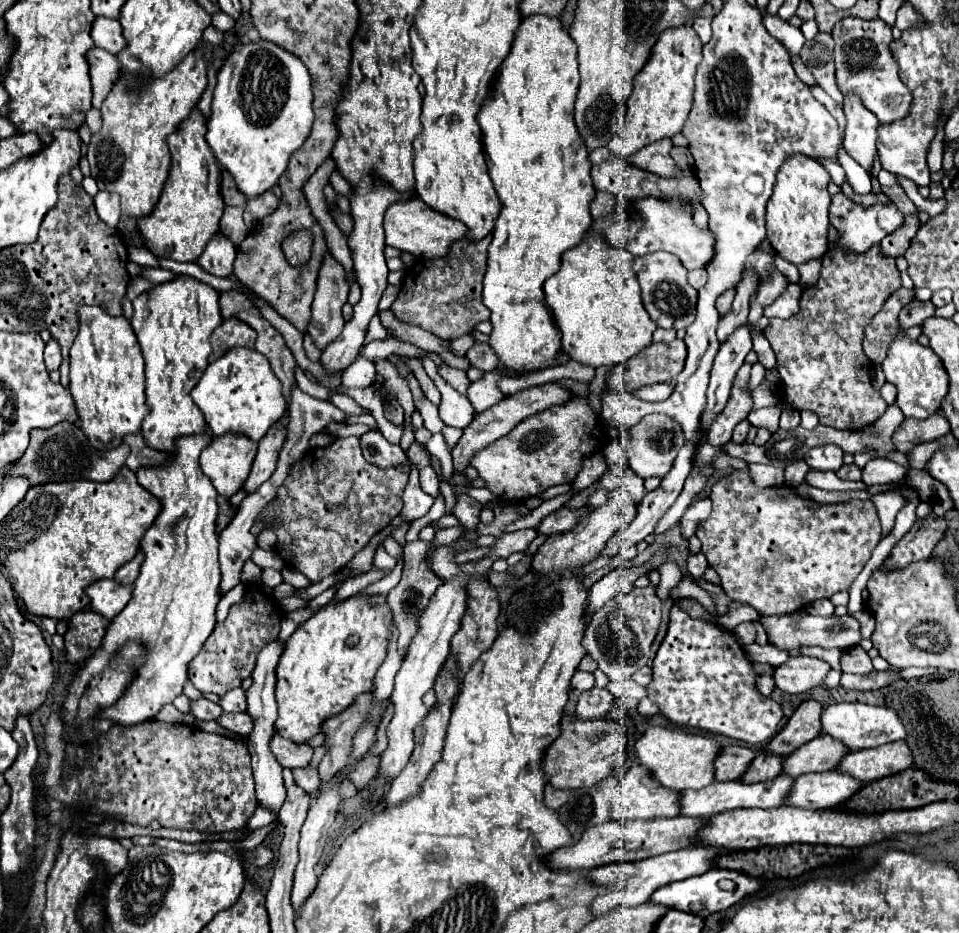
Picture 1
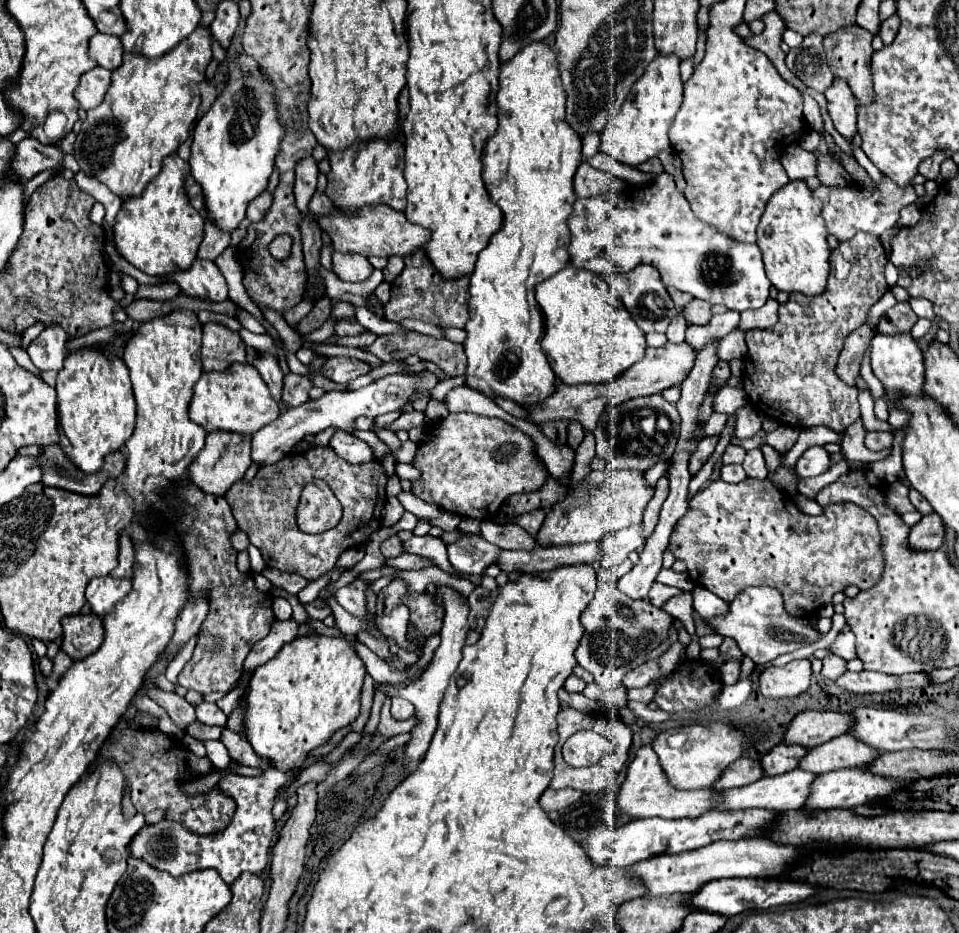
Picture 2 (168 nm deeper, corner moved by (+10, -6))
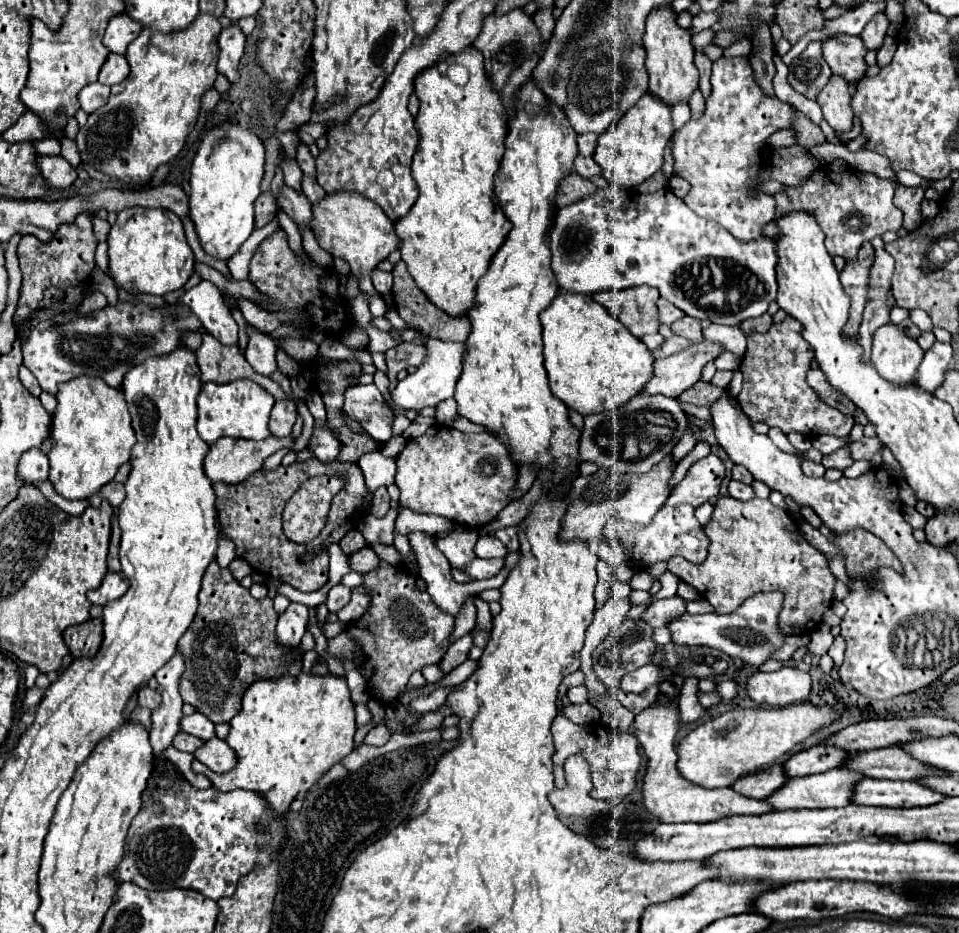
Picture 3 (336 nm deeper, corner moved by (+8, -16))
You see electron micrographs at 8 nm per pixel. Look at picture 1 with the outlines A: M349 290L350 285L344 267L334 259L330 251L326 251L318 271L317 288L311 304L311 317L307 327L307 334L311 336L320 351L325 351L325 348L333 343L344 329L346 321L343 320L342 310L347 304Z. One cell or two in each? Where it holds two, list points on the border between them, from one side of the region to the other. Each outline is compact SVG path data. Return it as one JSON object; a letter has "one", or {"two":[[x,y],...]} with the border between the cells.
{"A":"one"}

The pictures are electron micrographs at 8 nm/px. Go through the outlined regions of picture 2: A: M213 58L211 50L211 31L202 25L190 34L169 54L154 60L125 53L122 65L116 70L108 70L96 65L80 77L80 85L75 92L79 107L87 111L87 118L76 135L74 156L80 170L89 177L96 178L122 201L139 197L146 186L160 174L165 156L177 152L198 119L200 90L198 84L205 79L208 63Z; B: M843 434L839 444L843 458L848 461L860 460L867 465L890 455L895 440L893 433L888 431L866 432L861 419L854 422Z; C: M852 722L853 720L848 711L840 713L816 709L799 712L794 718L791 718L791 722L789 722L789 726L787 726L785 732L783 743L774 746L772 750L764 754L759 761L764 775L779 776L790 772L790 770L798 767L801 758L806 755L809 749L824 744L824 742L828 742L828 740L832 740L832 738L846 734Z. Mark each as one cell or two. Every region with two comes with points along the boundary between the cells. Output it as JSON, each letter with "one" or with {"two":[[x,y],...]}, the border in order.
{"A":{"two":[[112,71],[109,86],[101,102],[97,106],[86,110]]},"B":{"two":[[866,432],[863,443],[869,449],[874,451],[890,450]]},"C":{"two":[[783,743],[801,745],[807,750]]}}

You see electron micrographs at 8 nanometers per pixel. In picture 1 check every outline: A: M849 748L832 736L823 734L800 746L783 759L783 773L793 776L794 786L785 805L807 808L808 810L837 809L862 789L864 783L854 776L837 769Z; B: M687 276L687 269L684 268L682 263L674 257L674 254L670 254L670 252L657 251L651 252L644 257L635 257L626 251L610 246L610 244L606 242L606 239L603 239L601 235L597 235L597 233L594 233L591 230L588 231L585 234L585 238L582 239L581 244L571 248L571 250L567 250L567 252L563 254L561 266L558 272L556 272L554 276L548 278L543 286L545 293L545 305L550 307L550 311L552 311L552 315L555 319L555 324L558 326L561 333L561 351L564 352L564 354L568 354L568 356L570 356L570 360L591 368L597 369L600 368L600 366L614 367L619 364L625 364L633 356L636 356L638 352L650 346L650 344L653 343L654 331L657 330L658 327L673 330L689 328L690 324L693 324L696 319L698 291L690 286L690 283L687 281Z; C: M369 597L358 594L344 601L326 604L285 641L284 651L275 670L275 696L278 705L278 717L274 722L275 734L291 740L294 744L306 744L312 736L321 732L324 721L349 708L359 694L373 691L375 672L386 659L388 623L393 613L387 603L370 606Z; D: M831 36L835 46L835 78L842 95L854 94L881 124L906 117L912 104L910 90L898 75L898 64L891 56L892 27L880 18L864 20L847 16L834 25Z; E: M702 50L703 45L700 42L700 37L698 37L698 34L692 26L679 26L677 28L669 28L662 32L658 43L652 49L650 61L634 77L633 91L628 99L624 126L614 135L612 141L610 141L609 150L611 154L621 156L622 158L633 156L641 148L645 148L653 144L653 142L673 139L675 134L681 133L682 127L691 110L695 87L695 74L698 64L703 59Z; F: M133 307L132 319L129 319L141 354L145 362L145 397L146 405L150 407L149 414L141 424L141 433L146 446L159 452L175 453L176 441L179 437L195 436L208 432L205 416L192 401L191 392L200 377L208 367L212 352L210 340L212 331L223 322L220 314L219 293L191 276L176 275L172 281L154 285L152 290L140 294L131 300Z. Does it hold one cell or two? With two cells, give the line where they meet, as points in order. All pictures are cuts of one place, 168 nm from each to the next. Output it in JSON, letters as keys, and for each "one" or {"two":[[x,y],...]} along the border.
{"A":{"two":[[836,769],[801,773],[794,778]]},"B":{"two":[[634,256],[631,267],[640,288],[643,308],[659,326]]},"C":"one","D":"one","E":"one","F":"one"}

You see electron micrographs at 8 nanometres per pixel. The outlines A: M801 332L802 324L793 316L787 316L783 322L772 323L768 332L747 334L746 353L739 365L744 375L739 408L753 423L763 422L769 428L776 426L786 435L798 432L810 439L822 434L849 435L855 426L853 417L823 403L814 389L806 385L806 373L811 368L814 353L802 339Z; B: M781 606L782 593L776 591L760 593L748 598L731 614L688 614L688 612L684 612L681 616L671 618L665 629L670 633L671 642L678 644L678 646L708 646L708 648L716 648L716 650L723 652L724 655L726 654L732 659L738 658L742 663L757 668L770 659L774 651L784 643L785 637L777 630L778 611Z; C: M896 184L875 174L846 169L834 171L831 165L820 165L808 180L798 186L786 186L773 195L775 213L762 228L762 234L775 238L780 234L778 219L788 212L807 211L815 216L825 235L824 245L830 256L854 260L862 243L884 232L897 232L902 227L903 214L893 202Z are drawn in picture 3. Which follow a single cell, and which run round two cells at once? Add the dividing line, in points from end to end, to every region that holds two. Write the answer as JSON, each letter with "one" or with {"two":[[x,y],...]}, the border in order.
{"A":"one","B":"one","C":"one"}

